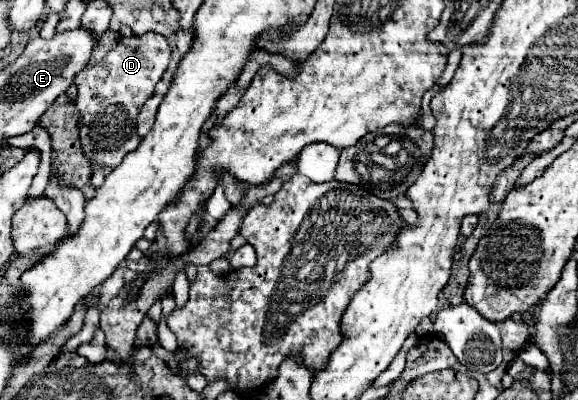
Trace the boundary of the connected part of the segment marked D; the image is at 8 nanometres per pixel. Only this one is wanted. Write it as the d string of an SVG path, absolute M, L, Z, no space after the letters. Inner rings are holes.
M146 33L142 37L130 37L122 39L116 49L112 49L100 63L86 67L76 75L76 87L78 87L78 97L76 97L76 109L80 113L80 139L84 147L84 155L88 155L90 163L100 163L108 171L114 169L126 153L136 151L140 145L140 139L136 139L136 115L140 113L140 107L148 101L148 97L154 95L156 83L162 79L166 67L170 63L170 45L166 37L158 33Z

